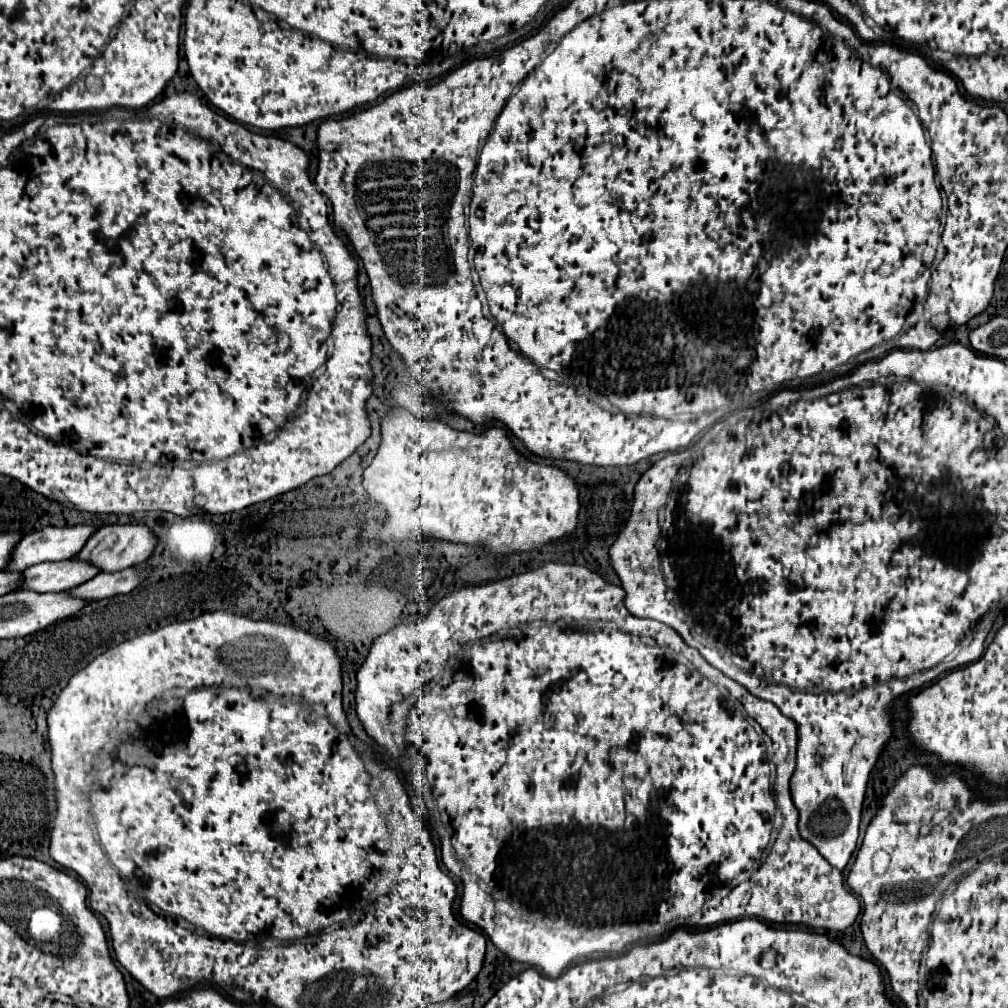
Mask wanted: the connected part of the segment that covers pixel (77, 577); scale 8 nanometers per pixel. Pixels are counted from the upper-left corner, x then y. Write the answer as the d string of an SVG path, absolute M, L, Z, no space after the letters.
M57 561L57 563L37 563L23 571L21 585L15 591L37 591L37 593L57 593L73 589L91 577L95 577L99 569L83 561Z

